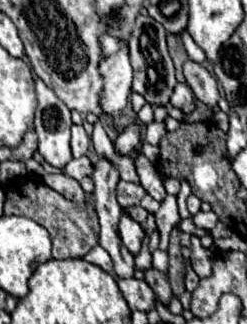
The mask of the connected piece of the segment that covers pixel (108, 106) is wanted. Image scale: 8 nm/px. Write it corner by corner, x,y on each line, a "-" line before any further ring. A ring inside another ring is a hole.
103,34
103,62
101,62
101,76
105,78
103,94
101,94
101,108
109,116
119,116
121,110
127,106
127,96
131,92
133,68
129,64
129,50
127,44
121,44
117,38

